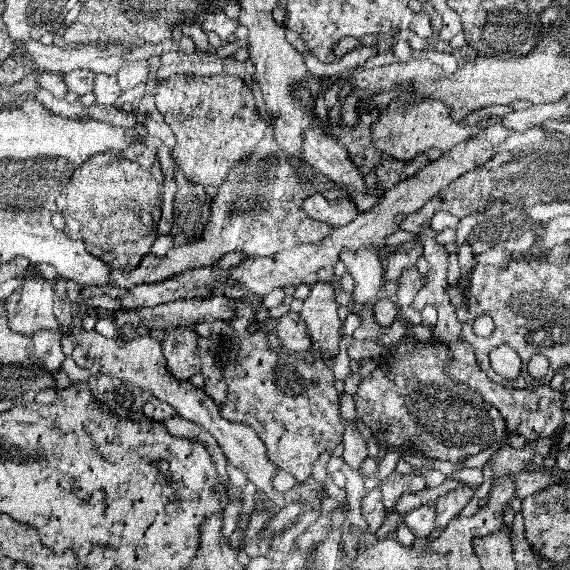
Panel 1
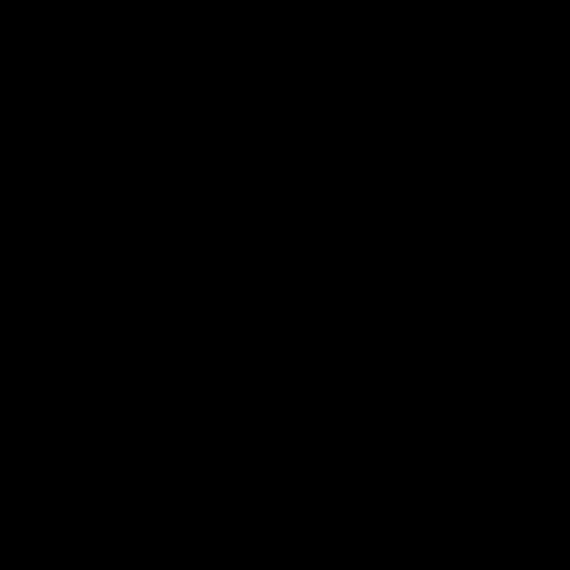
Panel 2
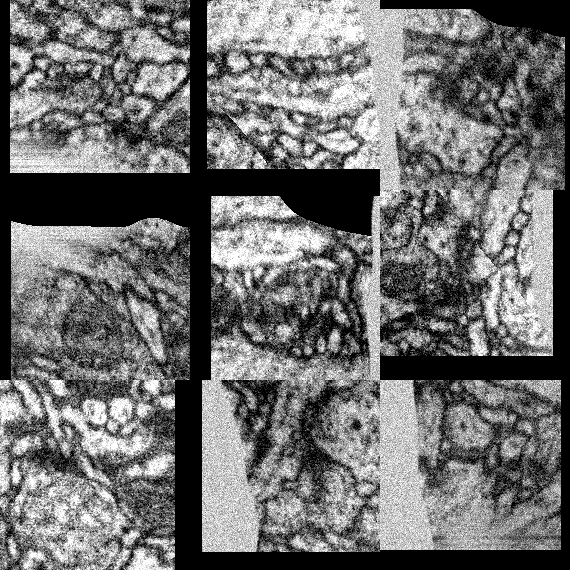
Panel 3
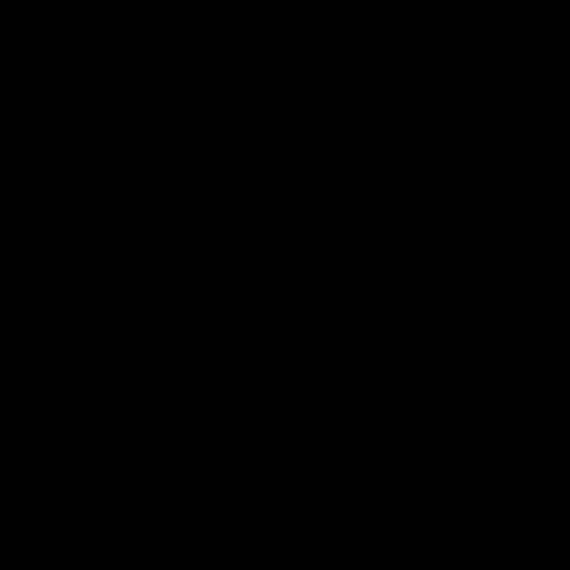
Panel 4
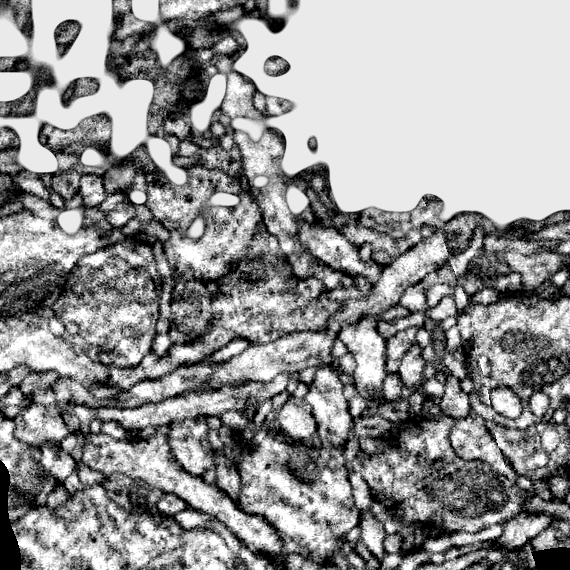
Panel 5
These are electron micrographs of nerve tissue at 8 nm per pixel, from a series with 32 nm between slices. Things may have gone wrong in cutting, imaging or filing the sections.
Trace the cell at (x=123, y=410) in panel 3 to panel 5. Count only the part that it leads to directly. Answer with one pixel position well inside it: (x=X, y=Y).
(x=67, y=185)

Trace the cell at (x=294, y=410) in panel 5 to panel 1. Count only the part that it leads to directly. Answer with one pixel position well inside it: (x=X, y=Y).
(x=291, y=331)

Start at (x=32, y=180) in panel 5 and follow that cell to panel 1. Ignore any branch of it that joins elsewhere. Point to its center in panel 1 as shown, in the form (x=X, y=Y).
(x=51, y=82)

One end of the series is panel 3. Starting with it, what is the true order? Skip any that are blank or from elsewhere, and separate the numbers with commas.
3, 5, 1

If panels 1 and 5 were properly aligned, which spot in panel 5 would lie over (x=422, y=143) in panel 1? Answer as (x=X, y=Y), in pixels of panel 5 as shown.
(x=414, y=218)

